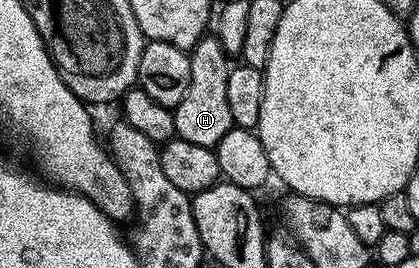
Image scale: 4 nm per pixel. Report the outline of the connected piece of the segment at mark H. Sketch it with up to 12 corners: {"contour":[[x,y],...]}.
{"contour":[[217,36],[189,51],[192,80],[174,133],[217,148],[235,129],[231,55]]}

